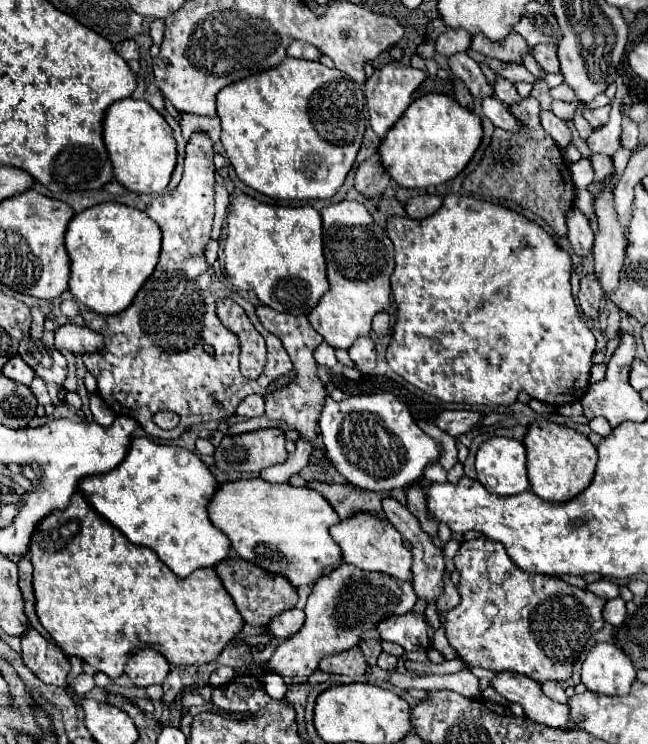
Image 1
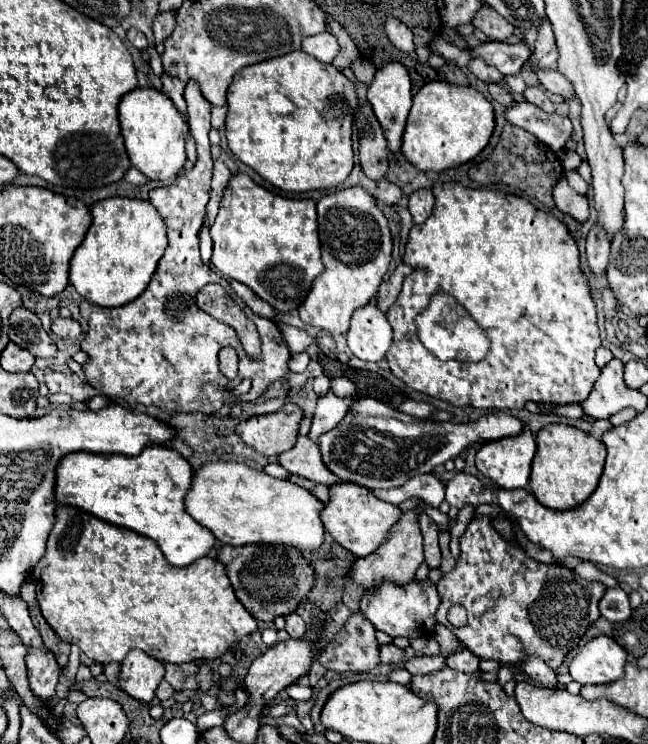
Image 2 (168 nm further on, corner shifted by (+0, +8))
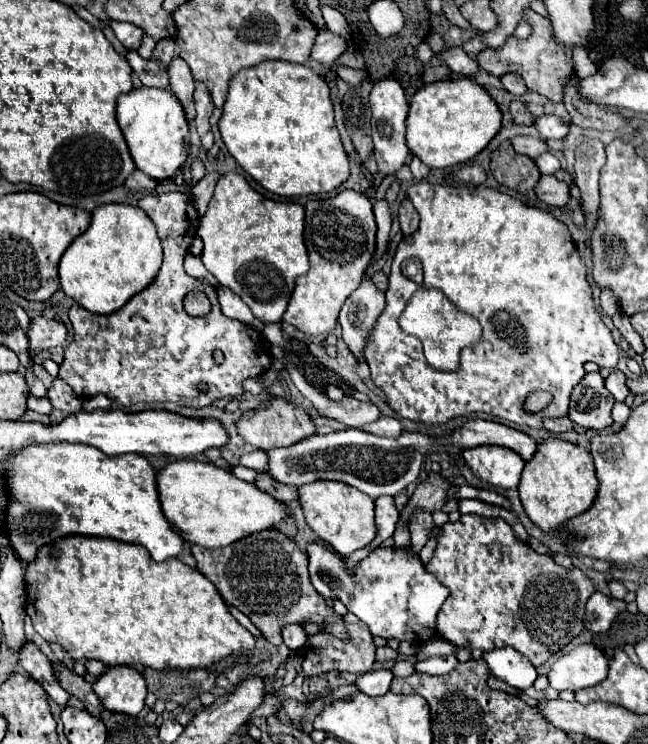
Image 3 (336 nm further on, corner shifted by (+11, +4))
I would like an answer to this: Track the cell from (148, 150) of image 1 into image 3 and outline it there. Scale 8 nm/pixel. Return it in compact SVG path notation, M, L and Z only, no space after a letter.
M139 87L125 95L119 95L117 121L139 171L157 181L163 181L173 177L185 165L189 157L189 123L185 119L181 101L171 91L159 87Z

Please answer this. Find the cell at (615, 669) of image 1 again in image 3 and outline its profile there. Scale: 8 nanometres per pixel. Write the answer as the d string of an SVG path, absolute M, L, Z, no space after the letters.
M579 645L551 665L549 685L557 691L579 691L601 683L607 675L607 659L595 645Z

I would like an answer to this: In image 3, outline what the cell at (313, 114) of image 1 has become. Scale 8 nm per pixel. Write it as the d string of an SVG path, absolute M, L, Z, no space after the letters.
M263 61L233 77L219 119L221 137L235 161L267 191L283 197L329 193L349 179L349 157L339 139L333 119L333 103L327 81L307 65L285 61Z

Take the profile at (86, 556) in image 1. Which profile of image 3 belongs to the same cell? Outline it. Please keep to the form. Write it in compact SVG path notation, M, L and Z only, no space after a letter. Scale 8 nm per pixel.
M63 537L59 541L55 541L53 545L45 545L39 549L37 553L37 561L27 565L27 573L25 573L25 585L27 587L27 615L33 621L35 631L49 643L59 643L73 661L87 661L87 659L97 659L103 661L105 665L135 665L141 663L145 667L151 669L167 669L167 667L179 667L179 669L205 669L211 667L213 663L235 655L235 653L245 653L245 651L253 651L255 649L255 637L237 623L237 619L229 613L225 601L221 599L221 595L217 593L215 585L201 573L197 573L197 569L187 567L185 563L181 563L179 559L169 559L163 563L157 563L151 559L149 551L141 545L131 545L131 543L121 543L115 539L103 539L103 537Z

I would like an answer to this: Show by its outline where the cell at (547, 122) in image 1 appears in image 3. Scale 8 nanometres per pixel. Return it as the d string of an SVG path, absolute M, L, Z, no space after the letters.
M505 73L505 77L501 77L501 83L513 95L523 95L527 91L525 81L519 75L513 75L513 73Z

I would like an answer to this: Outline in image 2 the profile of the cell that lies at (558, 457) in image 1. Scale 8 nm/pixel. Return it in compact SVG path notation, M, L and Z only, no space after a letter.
M550 423L536 433L536 455L532 461L530 491L546 507L572 509L586 501L596 489L604 459L606 447L602 441L594 439L590 433L578 427Z

